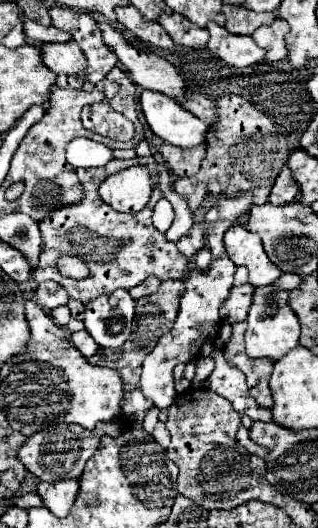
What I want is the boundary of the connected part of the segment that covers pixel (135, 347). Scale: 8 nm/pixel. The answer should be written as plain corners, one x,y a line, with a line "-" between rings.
166,280
160,284
158,292
144,296
136,302
136,318
134,318
134,328
132,328
132,336
124,342
124,346
116,348
116,350
104,350
100,348
94,356
88,358
90,364
96,366
108,366
108,368
116,368
126,384
126,402
122,406
122,412
126,416
128,422
140,424
146,416
146,412
152,408
152,402
148,402
148,398
144,398
140,394
140,370
142,370
142,360
146,358
148,350
152,350
152,346
156,346
156,342
160,340
162,334
166,334
176,320
178,314
178,306
180,306
180,294
184,292
184,282
182,280

